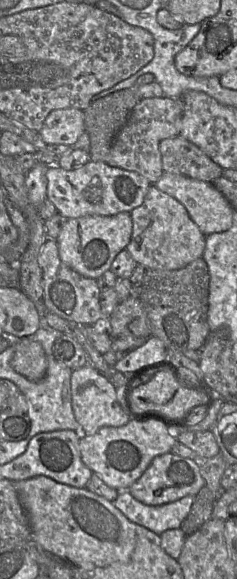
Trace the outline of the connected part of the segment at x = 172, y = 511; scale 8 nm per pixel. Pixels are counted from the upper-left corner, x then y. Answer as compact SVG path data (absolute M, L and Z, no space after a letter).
M120 491L112 503L128 520L160 536L166 530L180 528L194 498L188 495L171 503L151 506L136 500L129 491Z

